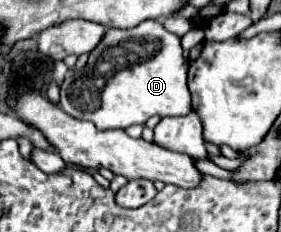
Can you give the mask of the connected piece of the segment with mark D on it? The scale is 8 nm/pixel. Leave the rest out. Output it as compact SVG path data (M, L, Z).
M148 19L132 29L108 29L100 45L90 53L84 69L76 69L66 75L60 87L60 105L70 117L92 121L98 129L126 129L134 123L144 125L152 115L188 115L192 111L192 105L186 75L188 59L182 55L180 37L166 31L160 21Z

